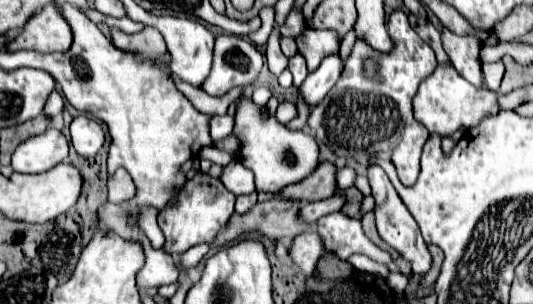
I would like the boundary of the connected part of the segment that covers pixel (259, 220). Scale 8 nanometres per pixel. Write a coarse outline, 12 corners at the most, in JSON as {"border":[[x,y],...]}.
{"border":[[258,202],[232,214],[214,238],[226,246],[258,232],[270,240],[308,230],[298,222],[300,202]]}

